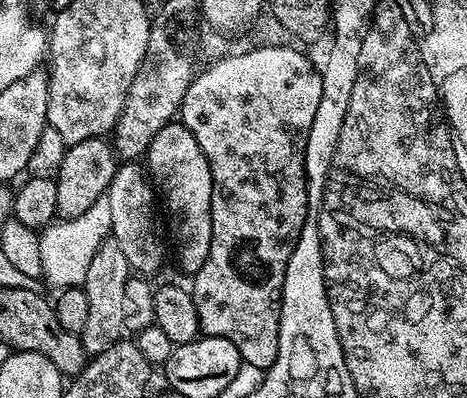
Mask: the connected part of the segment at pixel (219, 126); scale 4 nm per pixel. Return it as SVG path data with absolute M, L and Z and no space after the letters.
M295 45L292 46L260 46L257 50L244 50L241 54L228 54L208 67L201 69L193 78L190 88L186 88L186 96L180 105L179 121L198 140L198 148L206 156L212 173L212 239L206 264L191 279L190 293L198 308L198 320L201 331L207 336L228 338L238 348L243 364L254 364L254 368L262 368L267 372L278 356L278 340L280 339L280 297L284 291L284 277L290 256L294 252L296 242L304 227L308 215L308 177L304 171L306 148L310 128L314 124L314 116L318 116L318 104L322 104L323 73Z

